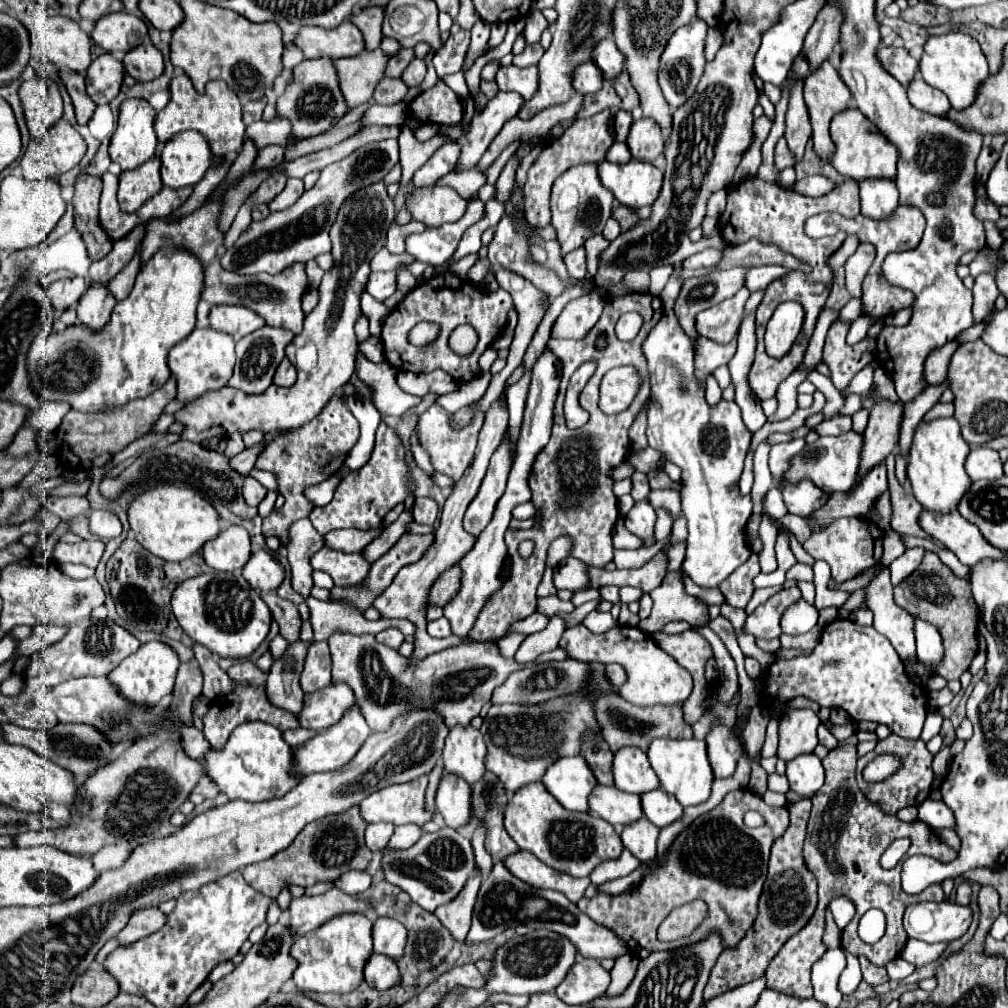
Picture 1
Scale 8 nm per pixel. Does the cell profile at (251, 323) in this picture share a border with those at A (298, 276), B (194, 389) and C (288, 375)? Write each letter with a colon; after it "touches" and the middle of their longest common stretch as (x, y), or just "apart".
A: touches (244, 307)
B: touches (223, 331)
C: apart

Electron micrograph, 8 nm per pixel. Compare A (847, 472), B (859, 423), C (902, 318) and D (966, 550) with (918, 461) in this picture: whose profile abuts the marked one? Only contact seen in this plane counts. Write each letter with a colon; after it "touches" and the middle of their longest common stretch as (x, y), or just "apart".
A: apart
B: apart
C: apart
D: touches (939, 512)

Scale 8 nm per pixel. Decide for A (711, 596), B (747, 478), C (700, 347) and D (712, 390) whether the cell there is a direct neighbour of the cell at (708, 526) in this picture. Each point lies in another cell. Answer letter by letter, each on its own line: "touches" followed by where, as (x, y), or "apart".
A: touches (705, 587)
B: touches (740, 476)
C: touches (693, 367)
D: touches (708, 402)

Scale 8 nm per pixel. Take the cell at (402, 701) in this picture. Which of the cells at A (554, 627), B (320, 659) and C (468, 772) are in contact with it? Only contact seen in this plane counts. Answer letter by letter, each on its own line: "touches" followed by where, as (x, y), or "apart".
A: touches (516, 661)
B: touches (331, 660)
C: touches (460, 724)

